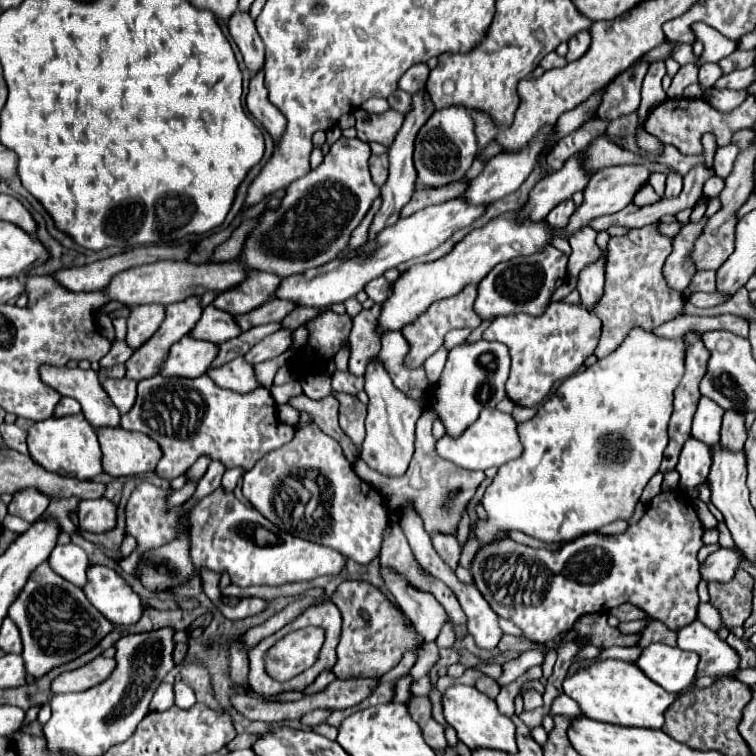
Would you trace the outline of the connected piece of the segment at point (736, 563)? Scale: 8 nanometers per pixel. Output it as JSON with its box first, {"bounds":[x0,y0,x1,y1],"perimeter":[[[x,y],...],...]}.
{"bounds":[700,547,742,583],"perimeter":[[[720,547],[718,551],[714,551],[706,563],[700,567],[700,573],[702,573],[702,579],[706,579],[708,583],[712,581],[730,581],[736,573],[736,569],[740,567],[740,561],[742,561],[742,551],[740,549],[724,549]]]}

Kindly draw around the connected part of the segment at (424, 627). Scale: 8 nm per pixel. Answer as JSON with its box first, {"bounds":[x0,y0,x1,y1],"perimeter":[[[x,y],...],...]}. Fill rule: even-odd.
{"bounds":[382,567,448,643],"perimeter":[[[382,567],[382,577],[386,581],[386,587],[392,591],[398,605],[402,607],[404,615],[422,635],[424,643],[436,641],[442,625],[448,621],[448,615],[442,605],[438,605],[438,601],[434,601],[434,597],[430,597],[428,593],[418,591],[406,581],[402,581],[402,577],[396,575],[392,569]]]}

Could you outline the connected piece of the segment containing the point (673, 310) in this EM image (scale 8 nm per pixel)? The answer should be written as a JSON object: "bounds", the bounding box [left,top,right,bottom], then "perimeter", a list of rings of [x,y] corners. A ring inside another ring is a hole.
{"bounds":[592,225,684,359],"perimeter":[[[646,225],[642,229],[630,229],[624,237],[610,237],[608,241],[608,261],[606,261],[606,285],[604,295],[594,305],[592,315],[602,321],[602,333],[594,355],[598,359],[610,355],[630,329],[656,329],[658,325],[676,319],[684,313],[684,297],[680,291],[670,289],[662,267],[666,257],[672,253],[672,239],[664,237],[656,225]]]}

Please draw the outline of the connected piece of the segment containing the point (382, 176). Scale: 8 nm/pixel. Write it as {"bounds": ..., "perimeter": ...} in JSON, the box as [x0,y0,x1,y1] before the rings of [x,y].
{"bounds":[370,155,388,187],"perimeter":[[[372,155],[370,157],[370,173],[372,173],[372,179],[378,187],[384,185],[384,181],[388,177],[388,157],[386,155]]]}

